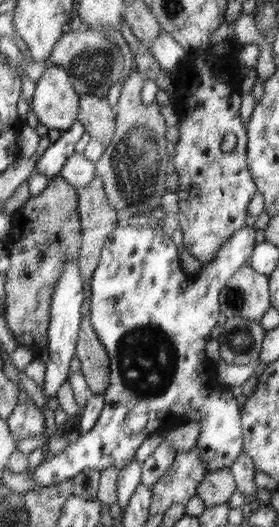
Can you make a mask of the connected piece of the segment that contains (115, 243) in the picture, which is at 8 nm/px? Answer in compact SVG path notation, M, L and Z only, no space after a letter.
M162 223L159 224L156 228L150 228L150 226L141 227L141 226L118 226L111 233L110 238L103 245L102 255L99 259L99 267L95 269L94 276L92 277L92 286L90 289L91 293L91 305L90 305L90 321L95 332L99 336L99 340L103 342L103 346L106 347L107 353L110 355L111 364L110 364L110 381L111 386L107 392L102 393L104 397L104 408L100 413L100 418L96 421L94 428L90 430L89 433L80 435L79 439L74 442L70 442L66 449L54 456L51 452L48 451L48 458L44 458L42 463L36 467L34 472L27 471L25 474L32 478L34 483L41 487L49 487L52 485L60 484L65 480L72 479L75 475L78 475L84 469L95 469L95 470L105 470L108 468L126 468L130 461L134 461L134 455L138 451L138 447L142 445L142 441L150 435L150 431L156 431L160 429L166 421L172 425L172 428L177 426L182 426L187 423L192 423L196 421L200 425L200 434L199 439L197 440L197 445L199 447L201 457L203 462L207 466L208 471L215 472L217 469L230 469L231 465L240 457L242 453L242 429L240 427L240 405L238 401L232 397L232 389L228 386L224 386L218 380L218 366L216 363L210 363L206 353L204 353L204 347L210 339L210 331L214 329L218 317L220 317L220 305L218 305L218 293L222 291L222 288L227 284L227 281L235 275L241 267L244 267L249 263L250 256L253 254L253 249L256 244L255 240L255 231L256 228L245 225L242 229L236 231L235 235L231 237L227 243L223 244L223 247L219 249L218 255L215 256L215 259L210 263L205 263L202 265L200 270L193 273L192 275L186 275L180 267L180 259L178 259L178 249L176 249L176 244L172 242L172 238L162 231Z

